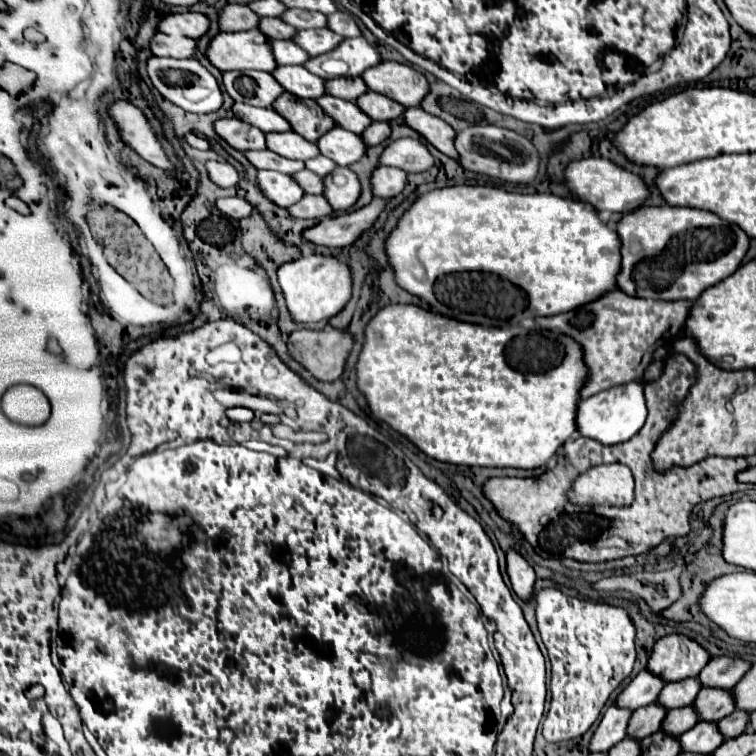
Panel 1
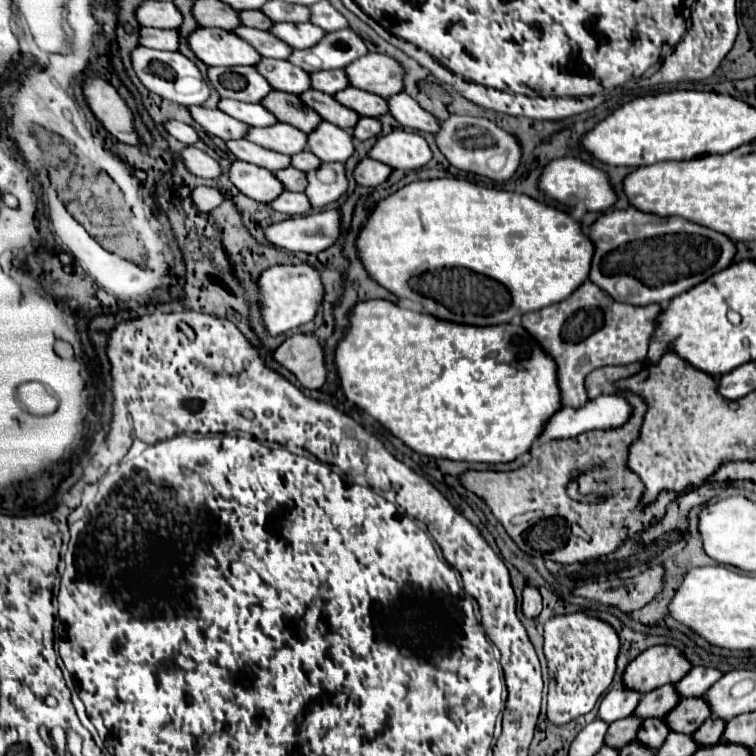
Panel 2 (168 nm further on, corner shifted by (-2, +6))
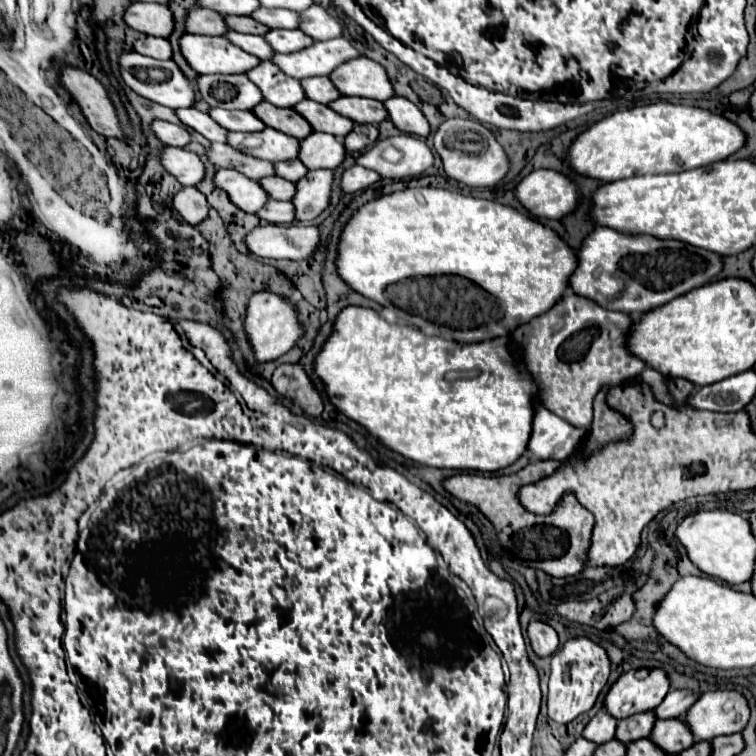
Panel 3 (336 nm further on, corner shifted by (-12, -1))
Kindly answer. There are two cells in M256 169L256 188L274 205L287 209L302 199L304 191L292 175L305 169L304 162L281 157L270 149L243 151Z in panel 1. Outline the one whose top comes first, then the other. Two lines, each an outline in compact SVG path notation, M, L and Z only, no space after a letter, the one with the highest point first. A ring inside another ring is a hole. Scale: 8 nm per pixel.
M270 149L243 151L244 157L258 170L272 170L292 176L305 169L304 162L281 157Z
M259 170L256 173L256 188L274 205L287 209L302 199L304 191L292 176L272 170Z

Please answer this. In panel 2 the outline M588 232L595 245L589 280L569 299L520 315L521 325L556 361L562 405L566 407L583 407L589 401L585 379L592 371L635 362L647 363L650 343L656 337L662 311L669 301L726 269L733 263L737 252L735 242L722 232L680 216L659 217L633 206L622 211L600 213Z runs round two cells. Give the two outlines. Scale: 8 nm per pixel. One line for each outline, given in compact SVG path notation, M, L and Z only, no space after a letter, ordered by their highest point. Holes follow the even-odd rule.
M633 206L622 211L600 213L588 232L595 245L589 281L607 291L612 299L634 306L652 303L667 306L677 295L693 290L693 287L730 266L737 252L735 242L722 232L680 216L659 217Z
M588 280L569 299L520 315L520 322L556 361L562 405L583 407L589 401L585 379L592 371L635 362L647 363L650 343L656 337L663 310L665 306L659 303L641 306L621 303Z

